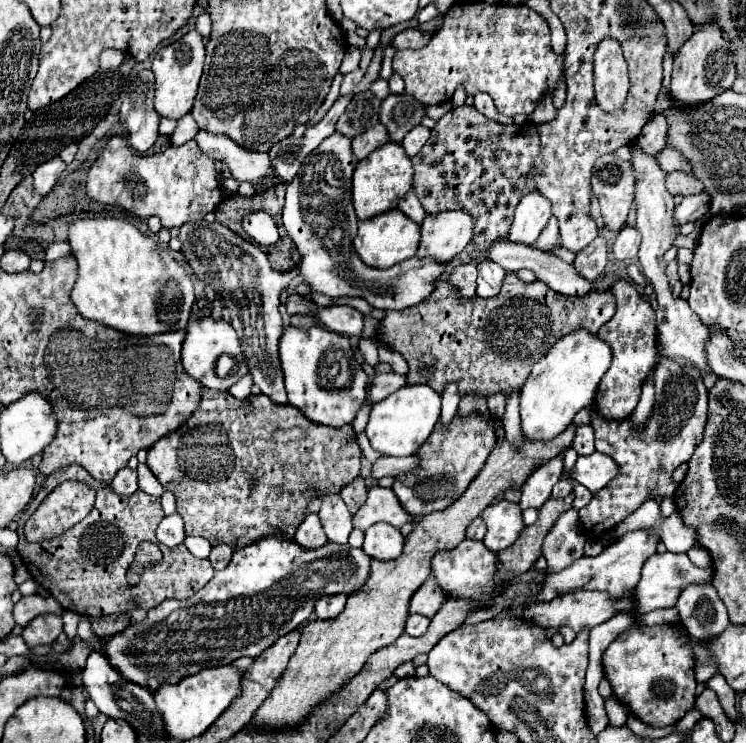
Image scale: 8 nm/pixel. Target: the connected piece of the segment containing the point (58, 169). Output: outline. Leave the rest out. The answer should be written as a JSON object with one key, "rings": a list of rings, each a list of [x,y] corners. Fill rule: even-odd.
{"rings":[[[56,156],[56,158],[48,160],[46,164],[38,166],[38,170],[34,172],[34,188],[36,188],[36,192],[38,194],[48,194],[54,188],[54,184],[58,182],[64,168],[66,168],[66,164],[64,164],[64,160],[60,156]]]}

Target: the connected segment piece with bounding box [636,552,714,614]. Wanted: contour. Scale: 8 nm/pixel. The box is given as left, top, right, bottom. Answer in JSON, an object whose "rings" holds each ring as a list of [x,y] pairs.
{"rings":[[[654,554],[650,560],[646,560],[646,566],[642,568],[642,578],[636,586],[636,608],[638,614],[656,610],[656,608],[672,608],[678,602],[678,596],[688,584],[712,584],[714,570],[712,568],[698,568],[690,562],[688,554]]]}

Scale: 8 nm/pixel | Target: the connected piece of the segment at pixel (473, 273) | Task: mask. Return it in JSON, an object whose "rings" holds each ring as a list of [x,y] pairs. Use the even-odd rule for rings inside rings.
{"rings":[[[458,264],[450,280],[464,298],[472,298],[476,294],[476,276],[478,276],[476,264]]]}

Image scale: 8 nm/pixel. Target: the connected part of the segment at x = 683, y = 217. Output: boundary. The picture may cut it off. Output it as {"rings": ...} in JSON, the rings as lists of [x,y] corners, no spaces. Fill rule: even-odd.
{"rings":[[[702,190],[700,194],[692,194],[688,198],[684,198],[678,206],[676,206],[676,224],[686,224],[686,222],[696,222],[700,220],[706,212],[710,210],[710,194],[706,190]]]}

